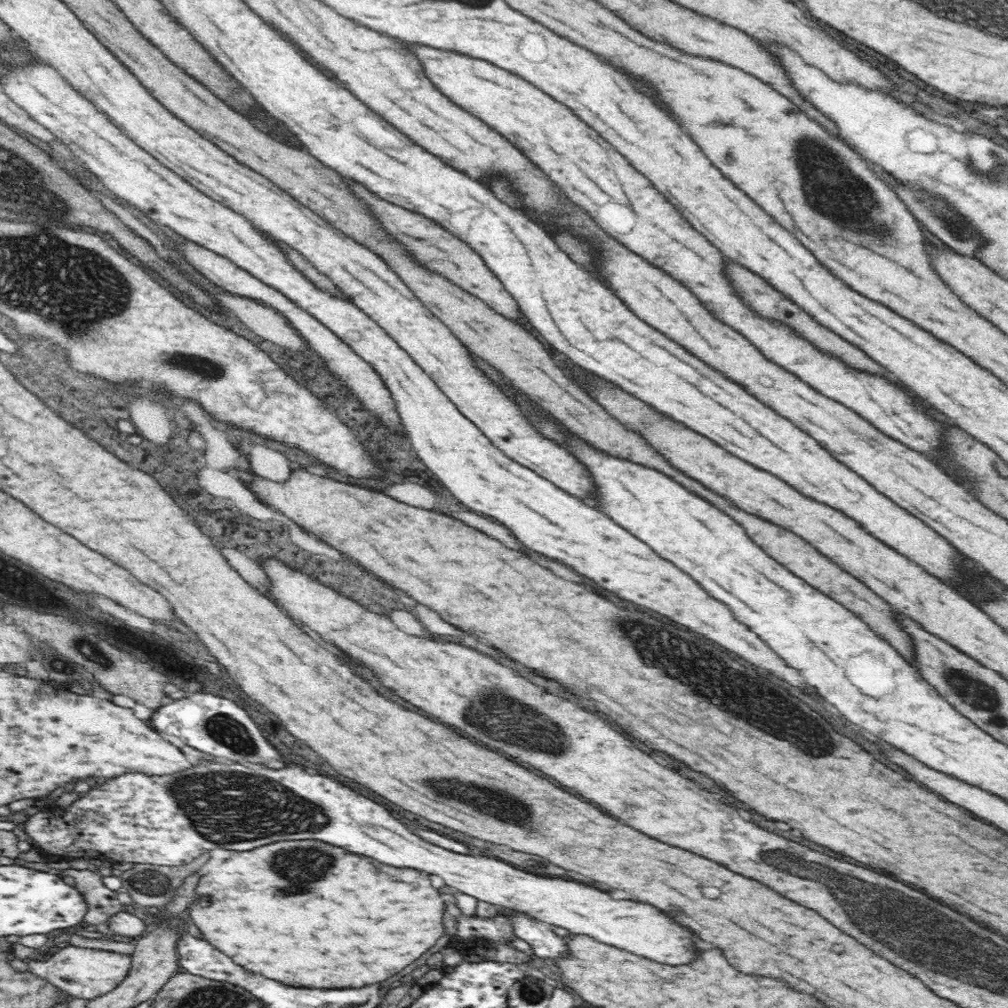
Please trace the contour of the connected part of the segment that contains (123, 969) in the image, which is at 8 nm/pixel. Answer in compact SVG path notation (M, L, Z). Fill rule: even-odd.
M68 946L55 950L47 961L32 960L27 964L32 974L47 980L72 998L92 1000L94 997L104 996L122 982L130 969L131 960L132 956L128 954Z

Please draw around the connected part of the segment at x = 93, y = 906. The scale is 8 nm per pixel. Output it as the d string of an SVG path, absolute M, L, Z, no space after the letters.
M63 867L62 878L72 876L76 880L76 889L87 902L88 911L83 919L83 926L106 923L110 917L121 911L121 904L116 900L116 893L103 884L100 871L90 871Z

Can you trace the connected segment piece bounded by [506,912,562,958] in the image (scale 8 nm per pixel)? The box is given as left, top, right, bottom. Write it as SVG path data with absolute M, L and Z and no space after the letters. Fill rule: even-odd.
M506 914L513 923L514 935L518 939L526 941L536 956L540 958L554 958L558 956L558 948L562 948L562 938L554 934L551 927L546 923L530 916L519 914Z

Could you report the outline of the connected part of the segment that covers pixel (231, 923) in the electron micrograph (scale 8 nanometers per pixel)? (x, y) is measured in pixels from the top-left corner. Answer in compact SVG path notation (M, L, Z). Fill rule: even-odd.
M282 840L278 844L266 844L265 847L252 850L235 850L234 854L221 864L200 866L199 876L200 881L188 912L190 919L202 932L204 940L219 952L224 952L224 955L236 964L244 966L246 970L252 970L256 974L262 974L266 978L296 988L362 988L366 984L382 982L398 974L414 960L418 960L444 934L444 926L442 926L444 902L440 892L430 886L430 878L426 872L392 872L392 868L374 864L374 860L366 860L366 856L350 856L350 852L342 852L342 848L330 848L330 844L314 844L314 840L296 840L296 842Z

